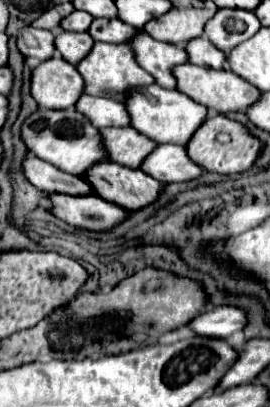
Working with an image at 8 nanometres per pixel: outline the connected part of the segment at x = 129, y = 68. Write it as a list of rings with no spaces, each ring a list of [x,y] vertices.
[[[95,43],[93,49],[89,51],[89,55],[77,63],[77,69],[85,81],[87,95],[109,97],[109,99],[115,99],[121,103],[125,101],[125,95],[129,89],[137,89],[137,87],[145,87],[145,85],[155,83],[153,77],[149,73],[145,73],[145,69],[141,69],[135,63],[135,57],[133,57],[129,45],[125,45],[125,43],[121,43],[121,45]]]

